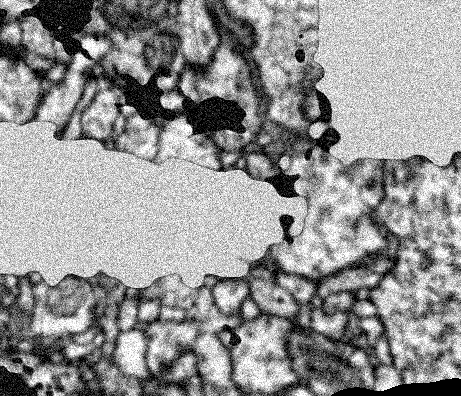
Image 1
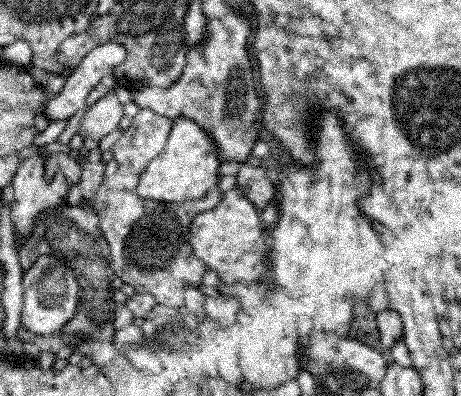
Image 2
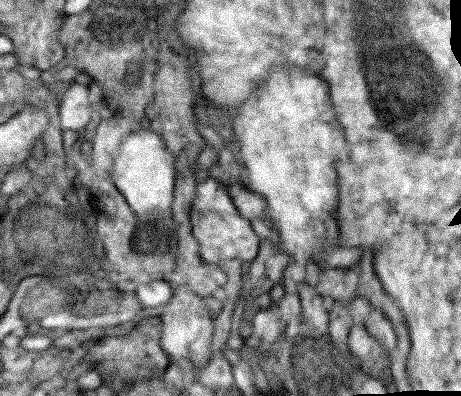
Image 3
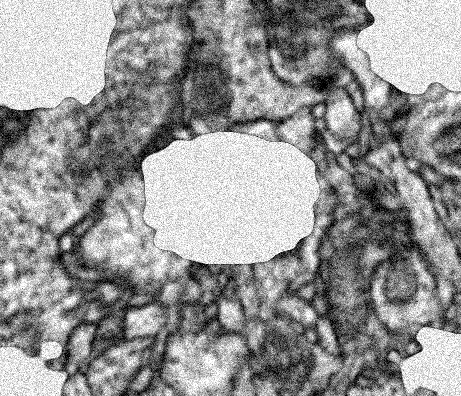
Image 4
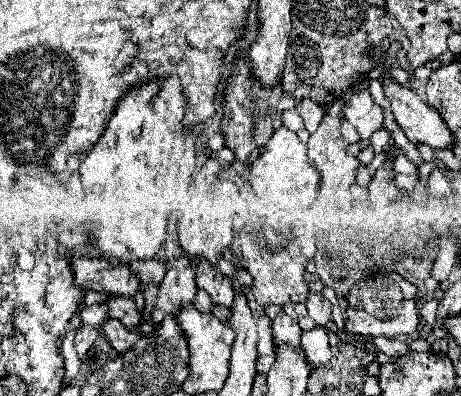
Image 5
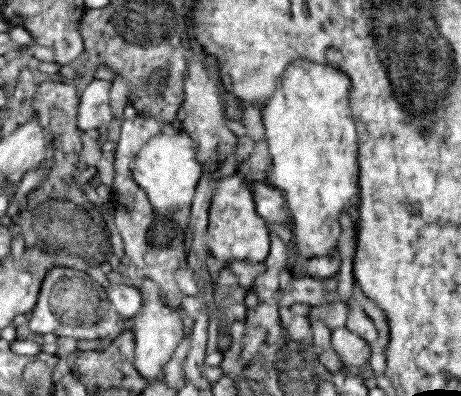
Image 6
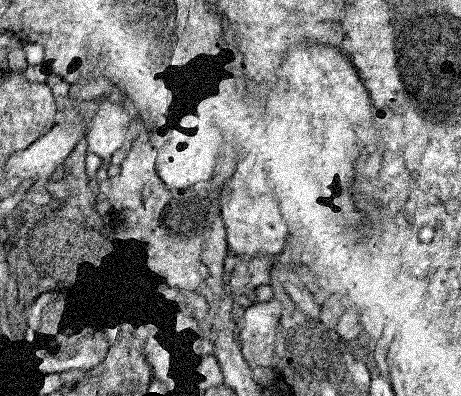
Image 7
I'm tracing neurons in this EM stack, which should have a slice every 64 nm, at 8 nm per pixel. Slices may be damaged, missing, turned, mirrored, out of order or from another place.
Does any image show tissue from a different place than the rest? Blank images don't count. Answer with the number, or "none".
none

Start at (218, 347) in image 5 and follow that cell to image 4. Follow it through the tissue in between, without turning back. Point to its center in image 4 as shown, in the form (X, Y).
(198, 368)

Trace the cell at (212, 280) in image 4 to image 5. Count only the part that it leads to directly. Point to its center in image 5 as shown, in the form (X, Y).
(178, 287)

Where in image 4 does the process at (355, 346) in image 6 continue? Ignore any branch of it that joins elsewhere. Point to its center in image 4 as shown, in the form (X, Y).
(144, 322)

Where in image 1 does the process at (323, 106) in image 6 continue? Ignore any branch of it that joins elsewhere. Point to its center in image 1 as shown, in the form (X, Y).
(318, 226)

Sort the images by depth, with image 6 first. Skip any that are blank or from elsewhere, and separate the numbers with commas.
6, 3, 7, 5, 1, 2, 4

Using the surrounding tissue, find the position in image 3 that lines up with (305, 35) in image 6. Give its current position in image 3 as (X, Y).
(289, 36)

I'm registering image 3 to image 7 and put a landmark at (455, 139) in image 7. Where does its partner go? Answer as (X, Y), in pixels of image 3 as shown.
(434, 169)

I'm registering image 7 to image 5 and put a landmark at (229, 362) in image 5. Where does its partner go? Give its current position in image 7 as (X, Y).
(242, 341)

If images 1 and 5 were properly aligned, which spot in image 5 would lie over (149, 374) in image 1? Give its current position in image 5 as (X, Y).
(298, 370)

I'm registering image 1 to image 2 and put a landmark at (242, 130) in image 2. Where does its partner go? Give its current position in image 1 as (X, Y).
(251, 122)

